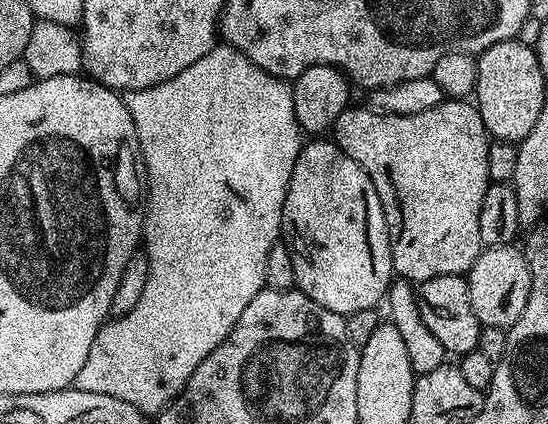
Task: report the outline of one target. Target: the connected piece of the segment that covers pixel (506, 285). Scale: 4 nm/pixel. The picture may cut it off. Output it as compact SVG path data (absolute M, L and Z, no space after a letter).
M514 244L484 248L473 267L465 274L469 299L473 303L473 315L477 315L480 326L507 329L521 315L521 311L525 311L531 290L529 263L526 252L522 248L515 248Z

